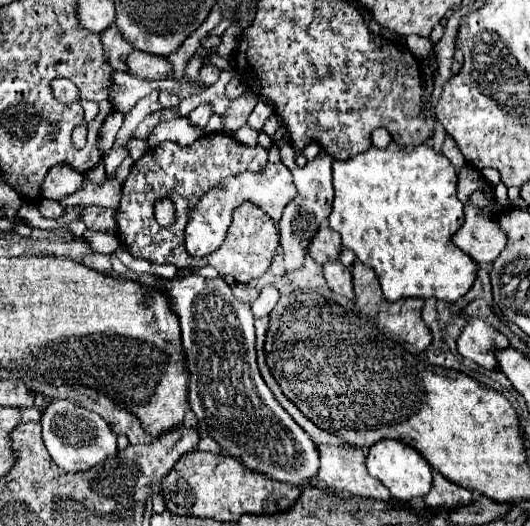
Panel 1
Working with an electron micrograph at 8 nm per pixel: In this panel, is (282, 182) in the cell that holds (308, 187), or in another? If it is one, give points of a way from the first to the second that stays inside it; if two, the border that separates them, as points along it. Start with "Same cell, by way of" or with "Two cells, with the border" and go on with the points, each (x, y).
Two cells, with the border (278, 222), (283, 216), (285, 207), (298, 195), (293, 174), (289, 168)

